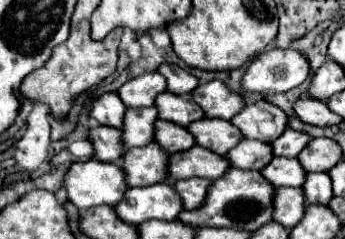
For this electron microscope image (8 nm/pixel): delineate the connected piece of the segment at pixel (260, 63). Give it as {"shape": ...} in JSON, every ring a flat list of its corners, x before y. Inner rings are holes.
{"shape":[[272,48,256,56,242,78,242,86,250,92,288,92,310,76,310,62,292,48]]}

